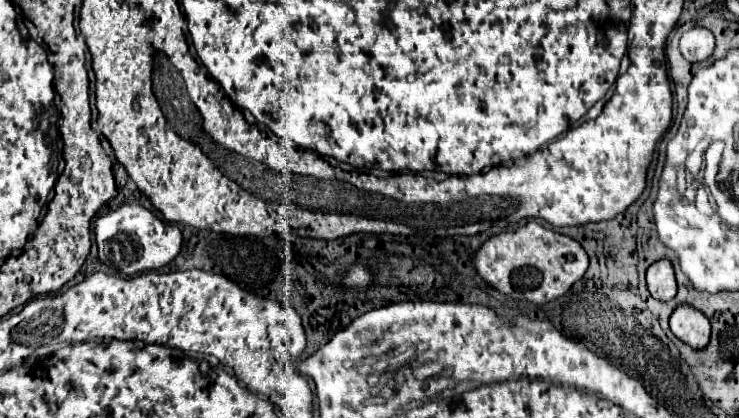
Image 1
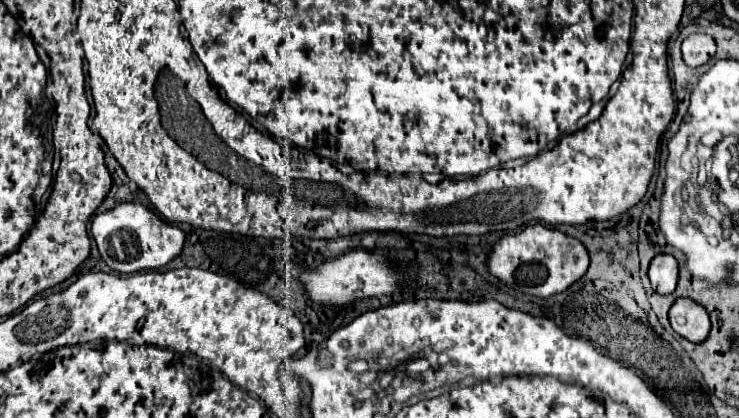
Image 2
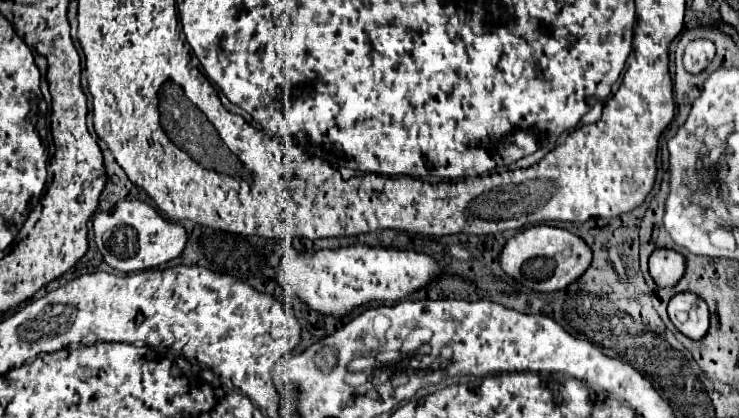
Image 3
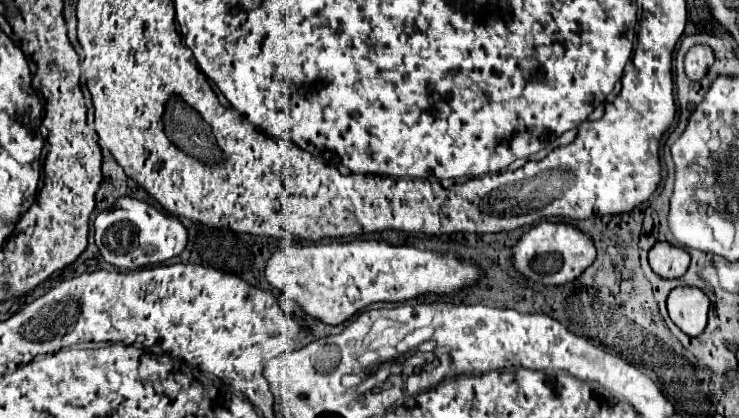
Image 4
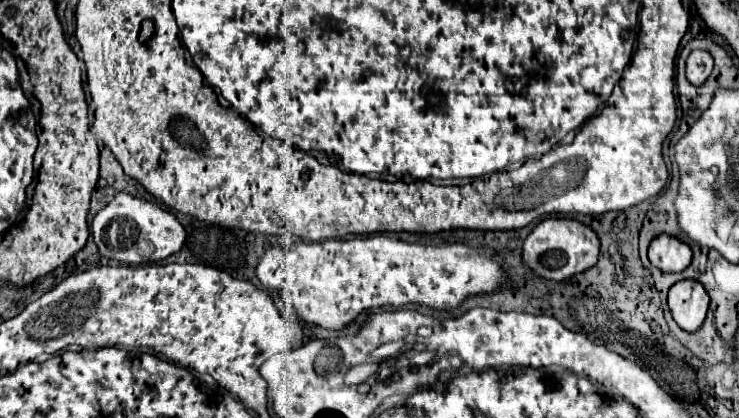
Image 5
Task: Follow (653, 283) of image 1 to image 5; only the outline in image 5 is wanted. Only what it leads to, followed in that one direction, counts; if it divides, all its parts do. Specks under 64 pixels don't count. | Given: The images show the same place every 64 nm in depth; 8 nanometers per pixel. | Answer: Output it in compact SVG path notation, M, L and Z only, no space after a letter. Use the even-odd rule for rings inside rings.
M662 234L650 244L648 258L652 266L656 266L658 270L672 274L672 272L682 272L690 266L692 250L688 244Z

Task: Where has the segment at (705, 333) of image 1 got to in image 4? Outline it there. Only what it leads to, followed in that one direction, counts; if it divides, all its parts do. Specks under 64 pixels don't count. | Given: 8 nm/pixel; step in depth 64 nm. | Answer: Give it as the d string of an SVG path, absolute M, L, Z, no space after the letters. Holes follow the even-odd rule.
M680 286L668 296L668 314L672 322L688 336L700 336L708 322L710 300L698 288Z

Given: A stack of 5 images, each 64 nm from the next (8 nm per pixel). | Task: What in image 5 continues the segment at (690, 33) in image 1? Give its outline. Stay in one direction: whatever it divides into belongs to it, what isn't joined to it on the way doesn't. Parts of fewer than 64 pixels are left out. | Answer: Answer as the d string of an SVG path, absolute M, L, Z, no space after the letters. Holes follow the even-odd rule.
M692 50L686 60L686 76L694 86L700 86L712 72L712 56L706 50Z

